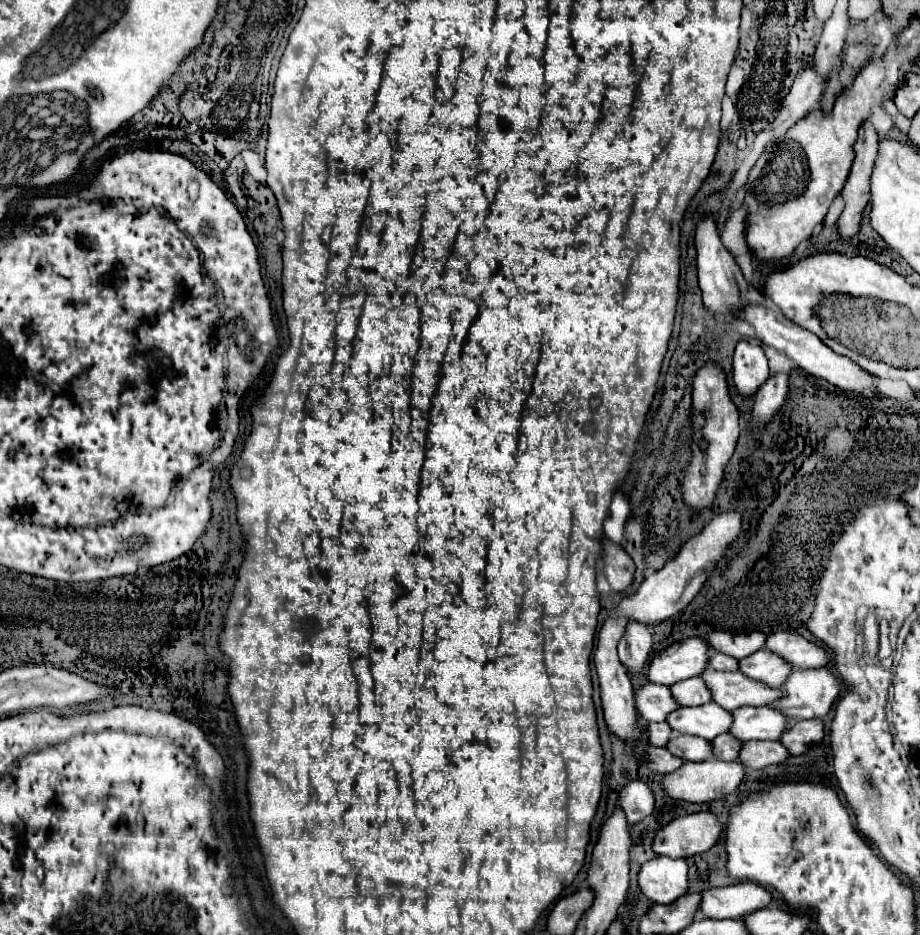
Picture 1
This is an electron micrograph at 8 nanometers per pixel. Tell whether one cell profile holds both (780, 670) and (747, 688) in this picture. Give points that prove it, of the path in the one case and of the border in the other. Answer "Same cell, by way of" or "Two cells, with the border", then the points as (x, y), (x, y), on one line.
Two cells, with the border (738, 670), (741, 671), (743, 675), (749, 677), (749, 679), (759, 680), (759, 683), (764, 683), (765, 685), (768, 685), (772, 688), (781, 688)

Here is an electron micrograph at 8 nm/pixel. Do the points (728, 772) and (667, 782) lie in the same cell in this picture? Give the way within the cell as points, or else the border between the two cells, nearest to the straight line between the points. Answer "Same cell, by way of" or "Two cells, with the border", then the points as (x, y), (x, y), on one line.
Same cell, by way of (691, 786)

